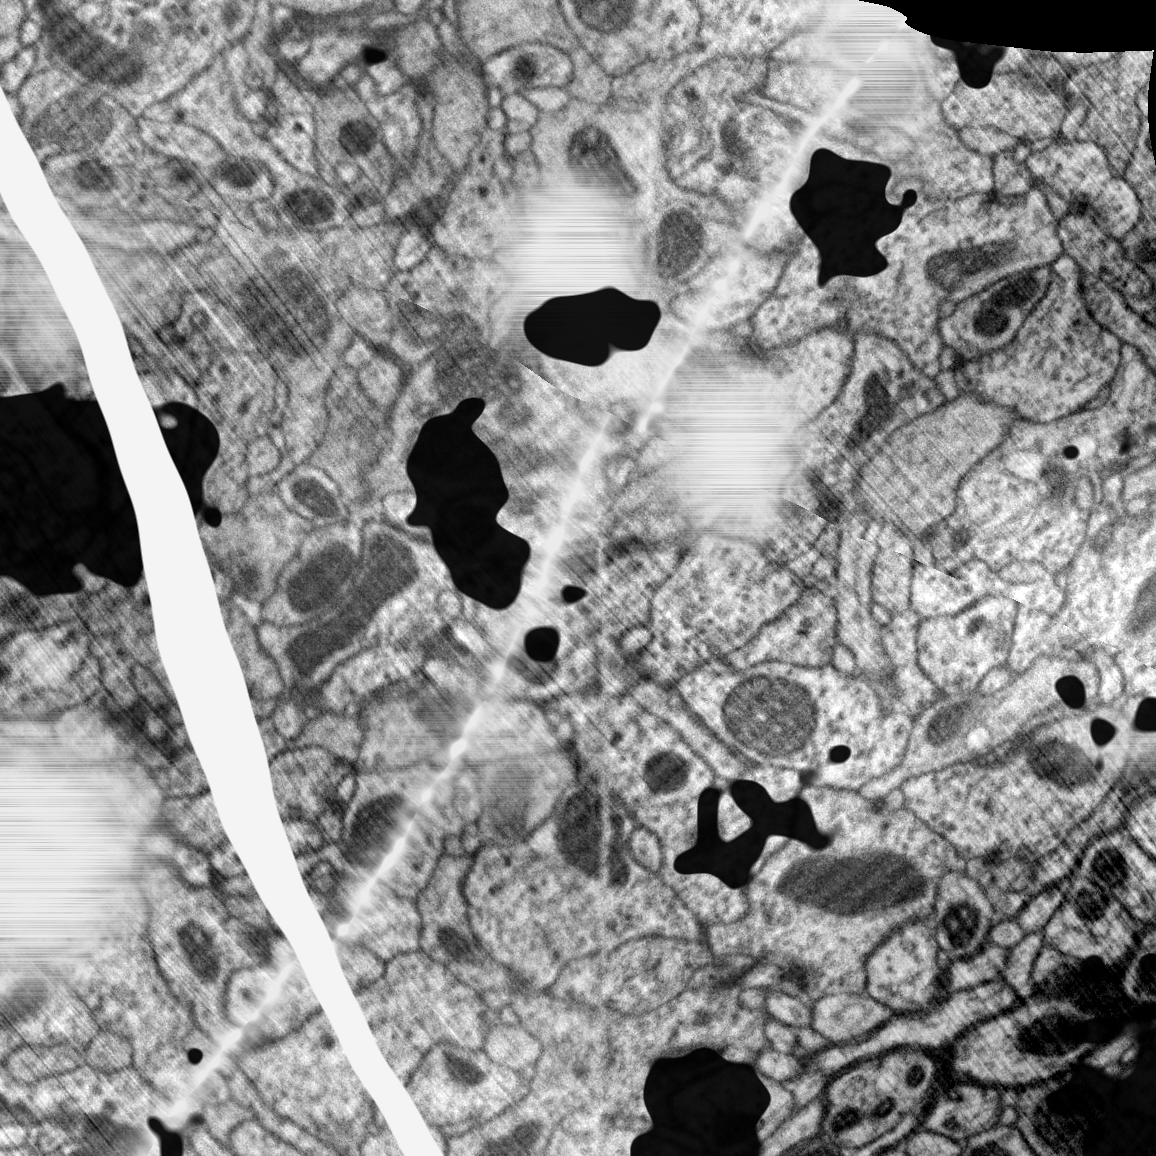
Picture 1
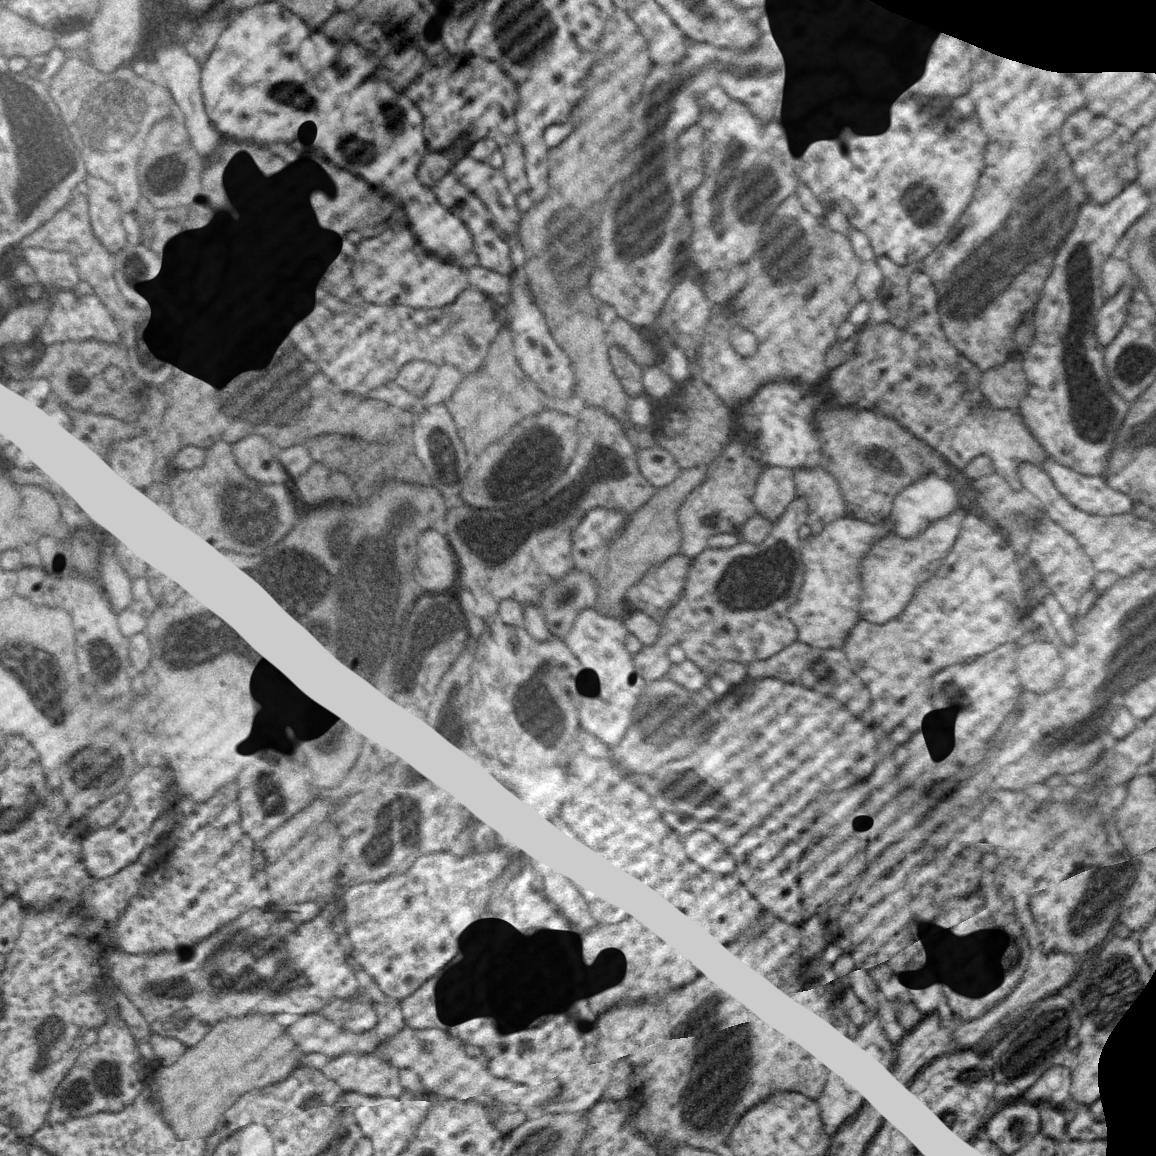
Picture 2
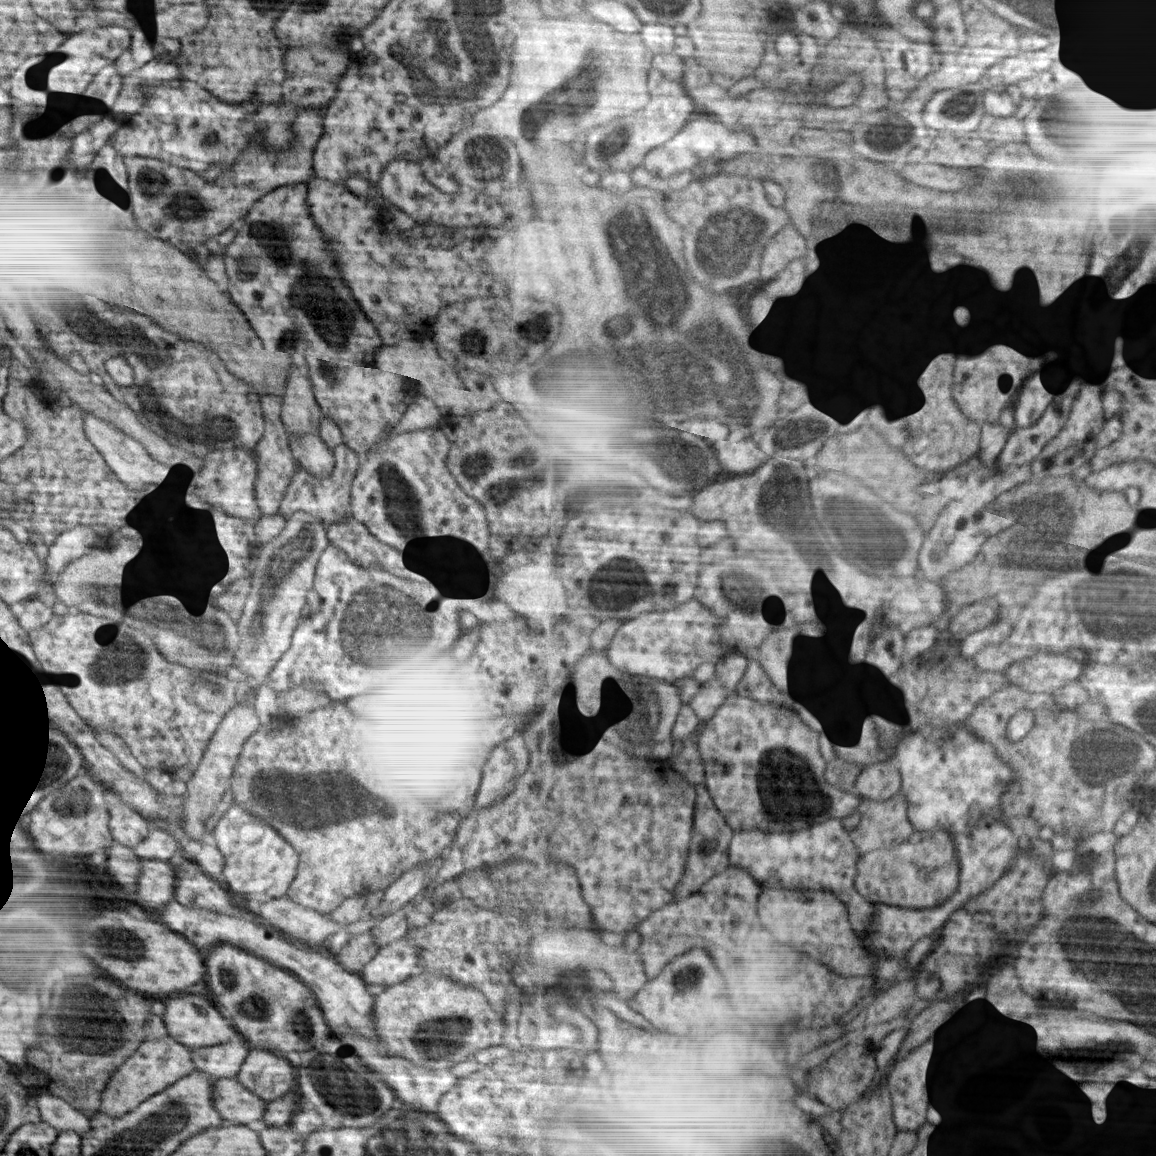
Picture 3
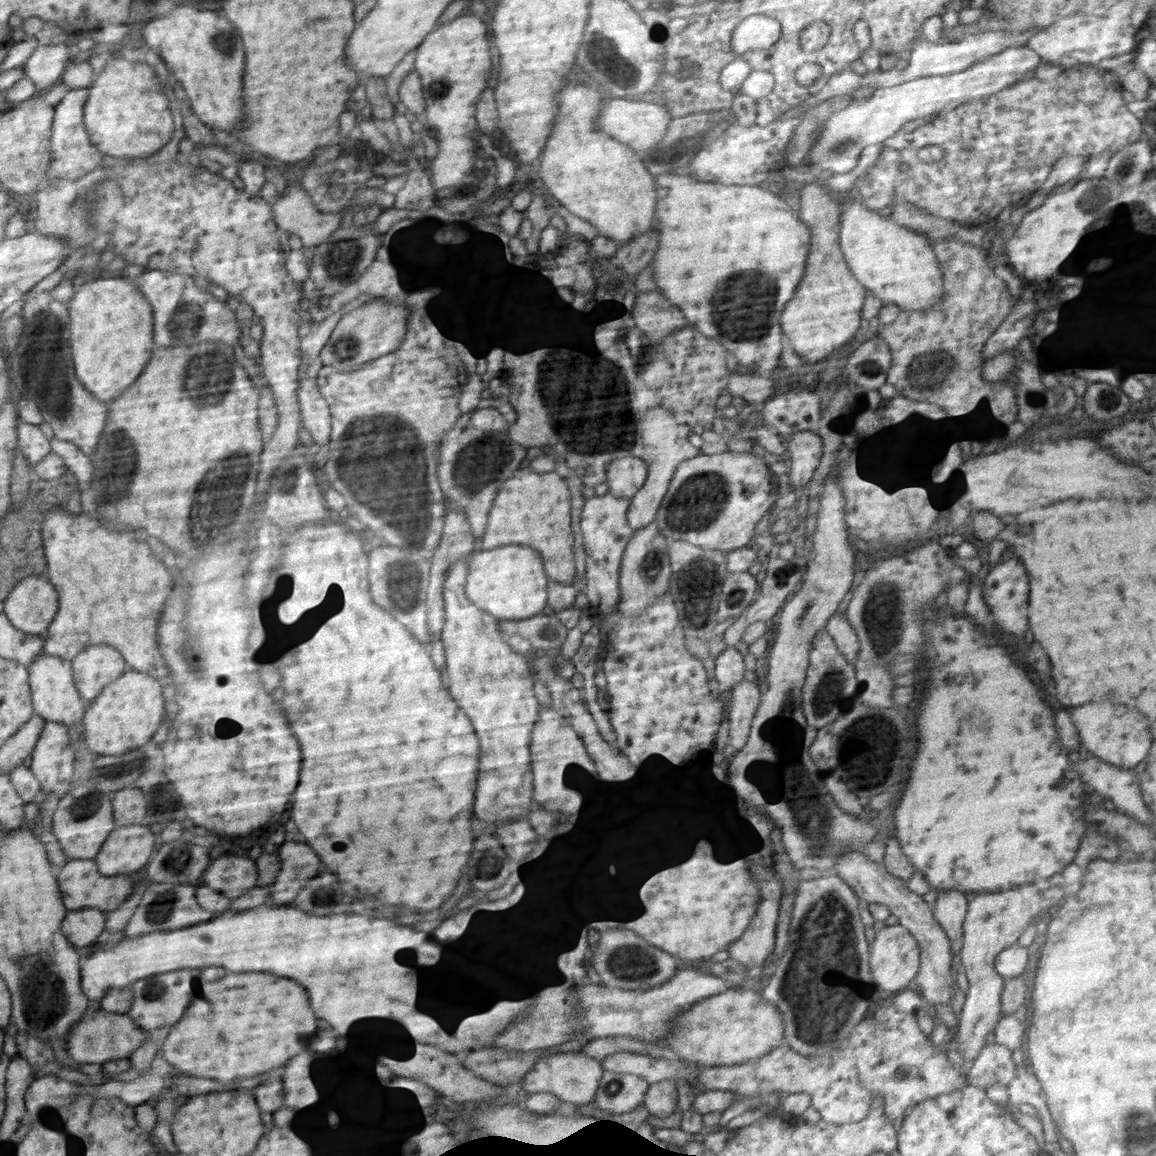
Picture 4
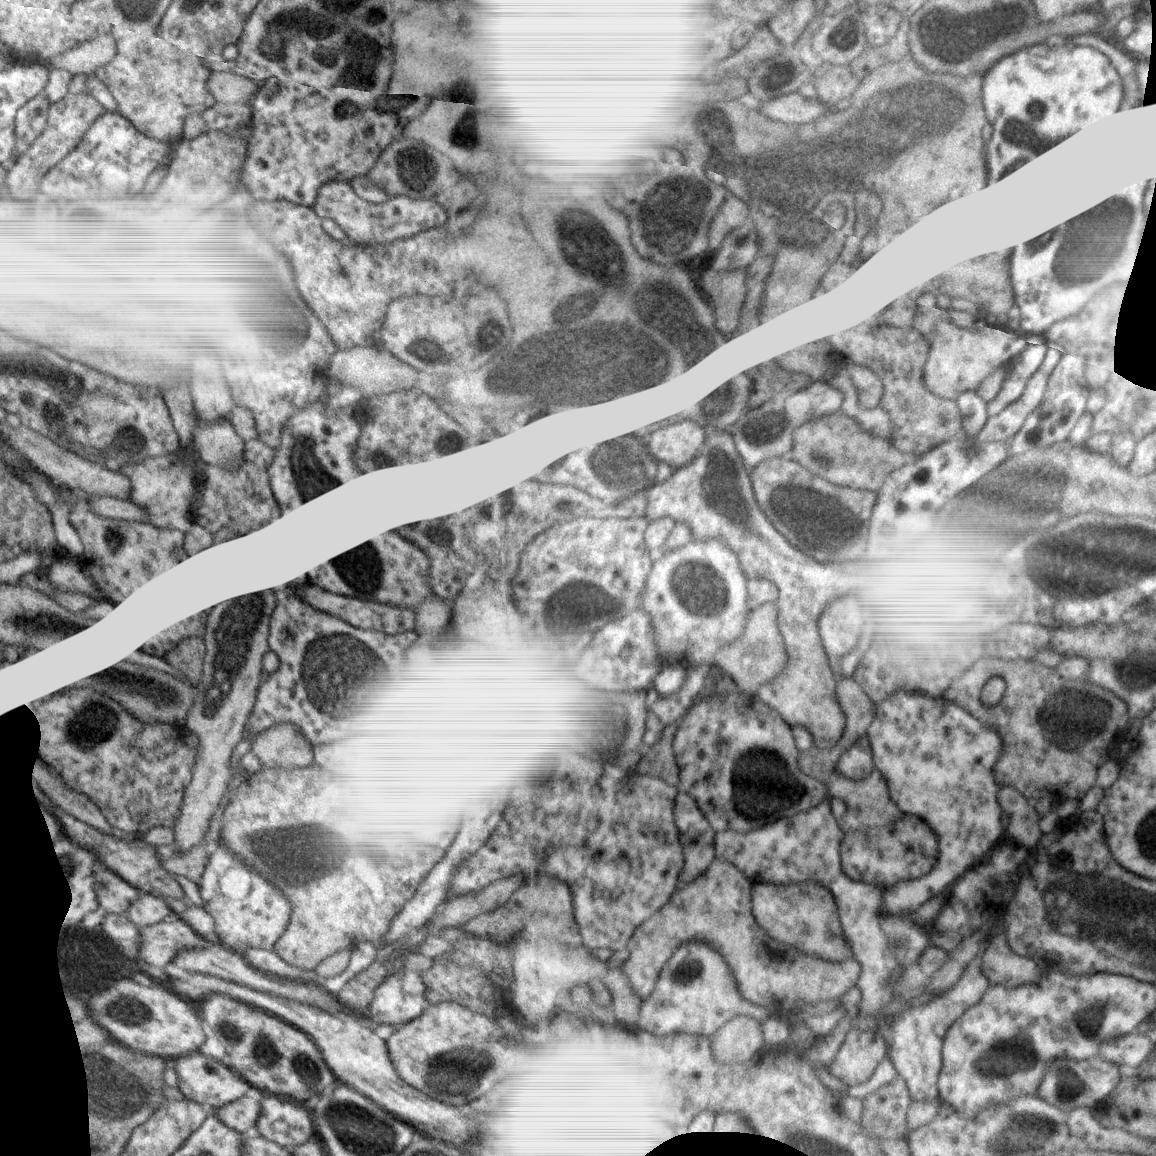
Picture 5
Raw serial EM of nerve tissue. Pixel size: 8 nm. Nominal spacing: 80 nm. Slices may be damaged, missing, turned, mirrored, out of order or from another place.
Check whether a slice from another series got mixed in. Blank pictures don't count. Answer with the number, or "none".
4

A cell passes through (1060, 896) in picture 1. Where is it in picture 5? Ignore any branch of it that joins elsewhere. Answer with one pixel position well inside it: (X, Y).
(114, 896)

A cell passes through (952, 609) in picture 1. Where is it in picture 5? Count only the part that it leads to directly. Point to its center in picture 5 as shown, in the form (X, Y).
(163, 485)

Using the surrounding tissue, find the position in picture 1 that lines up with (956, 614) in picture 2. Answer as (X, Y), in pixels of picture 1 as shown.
(339, 1062)

